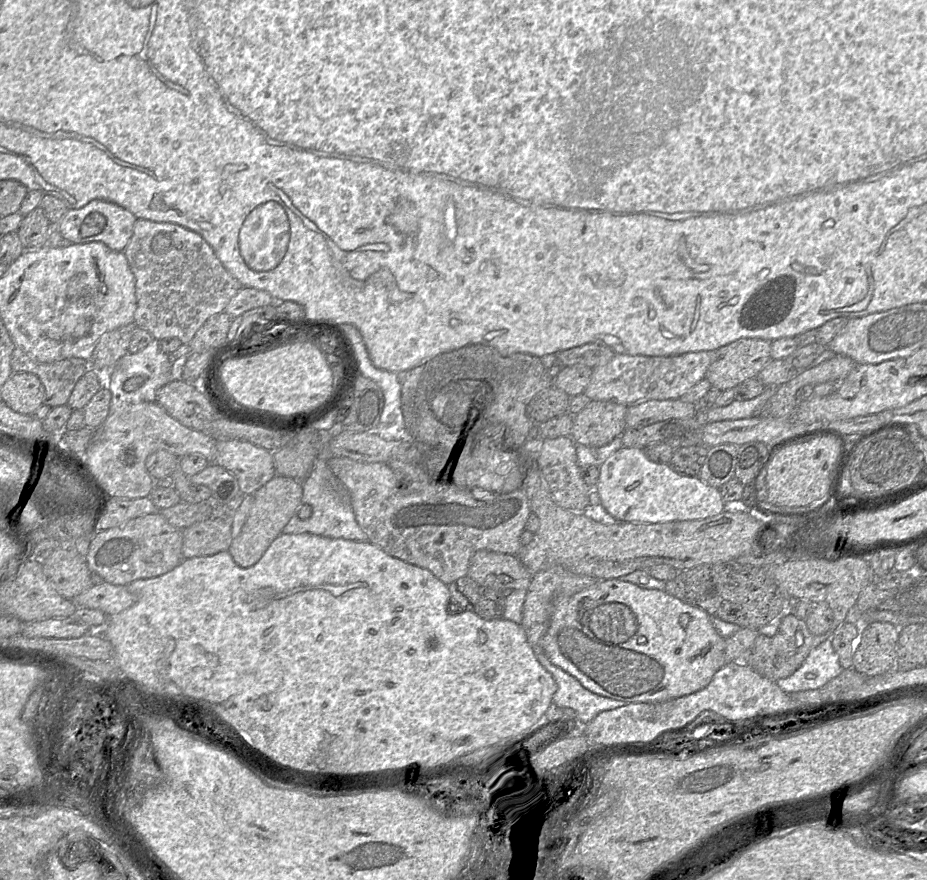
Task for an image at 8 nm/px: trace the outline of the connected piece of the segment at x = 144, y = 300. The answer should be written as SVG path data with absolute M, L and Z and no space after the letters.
M137 219L132 237L123 251L135 277L135 323L148 329L155 339L176 336L184 343L191 342L206 320L224 311L230 299L242 288L203 237L178 224Z

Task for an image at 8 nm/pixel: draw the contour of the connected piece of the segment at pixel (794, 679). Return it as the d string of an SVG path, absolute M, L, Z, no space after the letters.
M830 634L809 653L793 674L777 681L785 692L816 689L837 677L842 670L838 654L832 646Z

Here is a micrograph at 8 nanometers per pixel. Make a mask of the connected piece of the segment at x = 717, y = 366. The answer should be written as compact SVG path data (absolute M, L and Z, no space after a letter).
M741 338L715 351L715 359L710 364L705 376L712 386L724 391L756 377L771 360L771 341L760 338Z

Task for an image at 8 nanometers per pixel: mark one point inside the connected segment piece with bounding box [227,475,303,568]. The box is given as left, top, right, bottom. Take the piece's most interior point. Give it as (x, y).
(260, 518)

